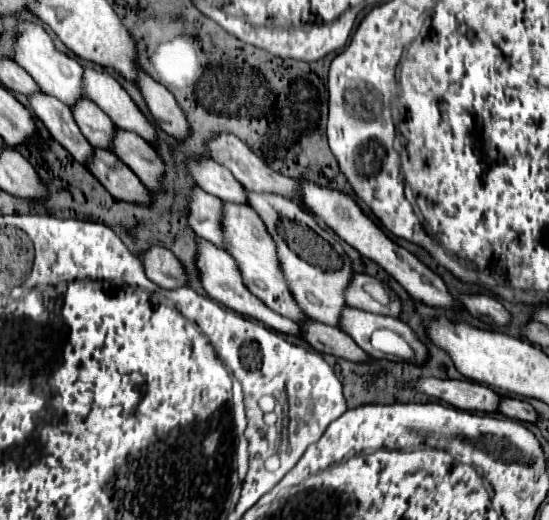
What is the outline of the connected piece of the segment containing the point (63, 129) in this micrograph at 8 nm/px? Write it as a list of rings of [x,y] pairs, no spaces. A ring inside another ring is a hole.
[[[28,94],[32,112],[42,120],[54,140],[58,140],[80,164],[86,164],[90,158],[92,146],[82,136],[80,128],[70,116],[70,108],[50,94]]]

